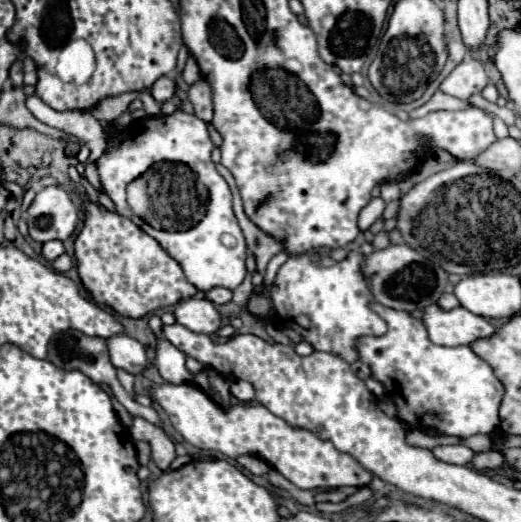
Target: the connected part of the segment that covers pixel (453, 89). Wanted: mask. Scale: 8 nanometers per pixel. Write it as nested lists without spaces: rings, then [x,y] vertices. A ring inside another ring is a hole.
[[[471,57],[463,59],[439,85],[439,91],[453,95],[457,99],[467,99],[469,95],[481,93],[487,83],[487,75],[483,65]]]

